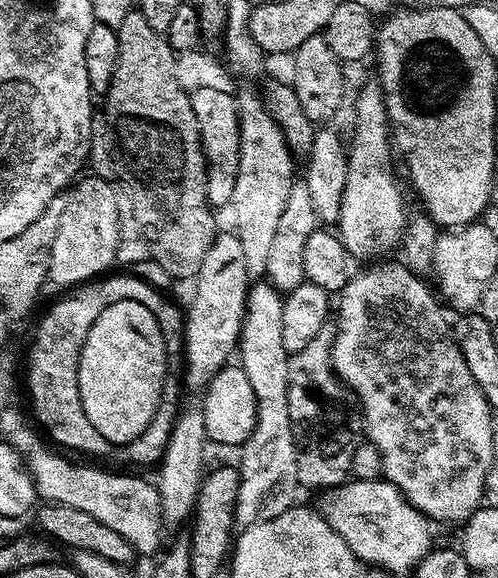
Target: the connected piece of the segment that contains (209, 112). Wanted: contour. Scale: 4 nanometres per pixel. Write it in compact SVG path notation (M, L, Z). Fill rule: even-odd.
M221 86L200 88L191 93L191 106L201 131L205 148L205 177L207 198L214 209L228 205L235 194L235 178L239 178L239 114L234 93L224 92Z

